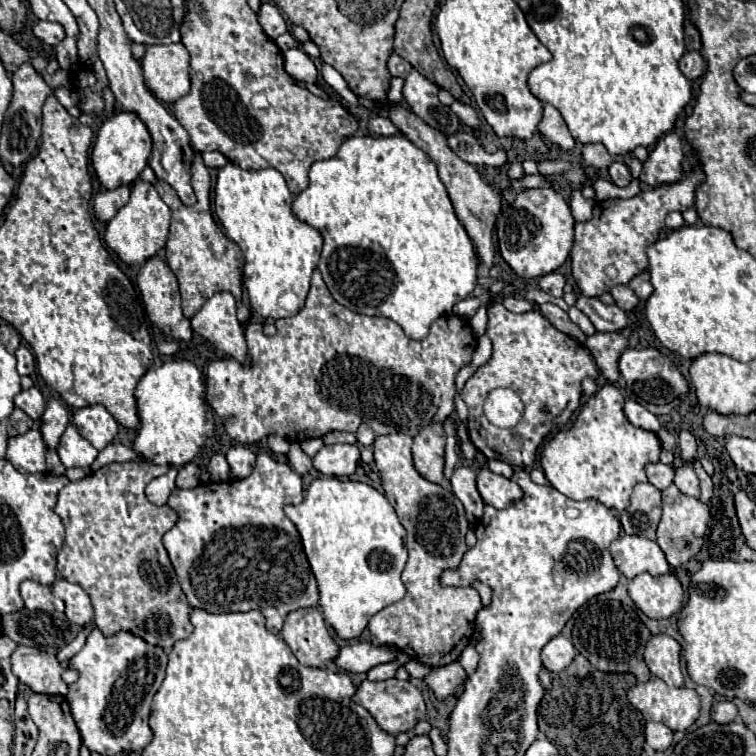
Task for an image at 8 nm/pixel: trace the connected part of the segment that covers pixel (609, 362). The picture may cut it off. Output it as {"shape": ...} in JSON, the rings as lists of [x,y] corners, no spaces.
{"shape":[[[597,332],[593,336],[585,338],[585,346],[587,350],[593,354],[599,372],[609,380],[609,382],[617,382],[619,378],[619,356],[627,346],[627,338],[619,332]]]}

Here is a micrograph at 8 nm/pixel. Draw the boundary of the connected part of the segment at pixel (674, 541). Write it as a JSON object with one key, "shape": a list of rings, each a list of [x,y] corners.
{"shape":[[[674,483],[663,490],[663,516],[657,528],[657,544],[665,552],[667,562],[677,568],[685,566],[703,546],[703,536],[707,532],[707,524],[711,520],[709,506],[699,498],[691,498],[679,492]]]}

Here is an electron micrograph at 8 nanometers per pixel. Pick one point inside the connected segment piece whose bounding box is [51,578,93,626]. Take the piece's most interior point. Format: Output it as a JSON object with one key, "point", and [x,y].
{"point":[78,608]}

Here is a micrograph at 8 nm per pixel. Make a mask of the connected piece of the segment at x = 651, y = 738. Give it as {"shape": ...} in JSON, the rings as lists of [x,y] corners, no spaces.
{"shape":[[[647,722],[645,724],[645,740],[653,750],[665,752],[673,742],[673,732],[661,722]]]}

